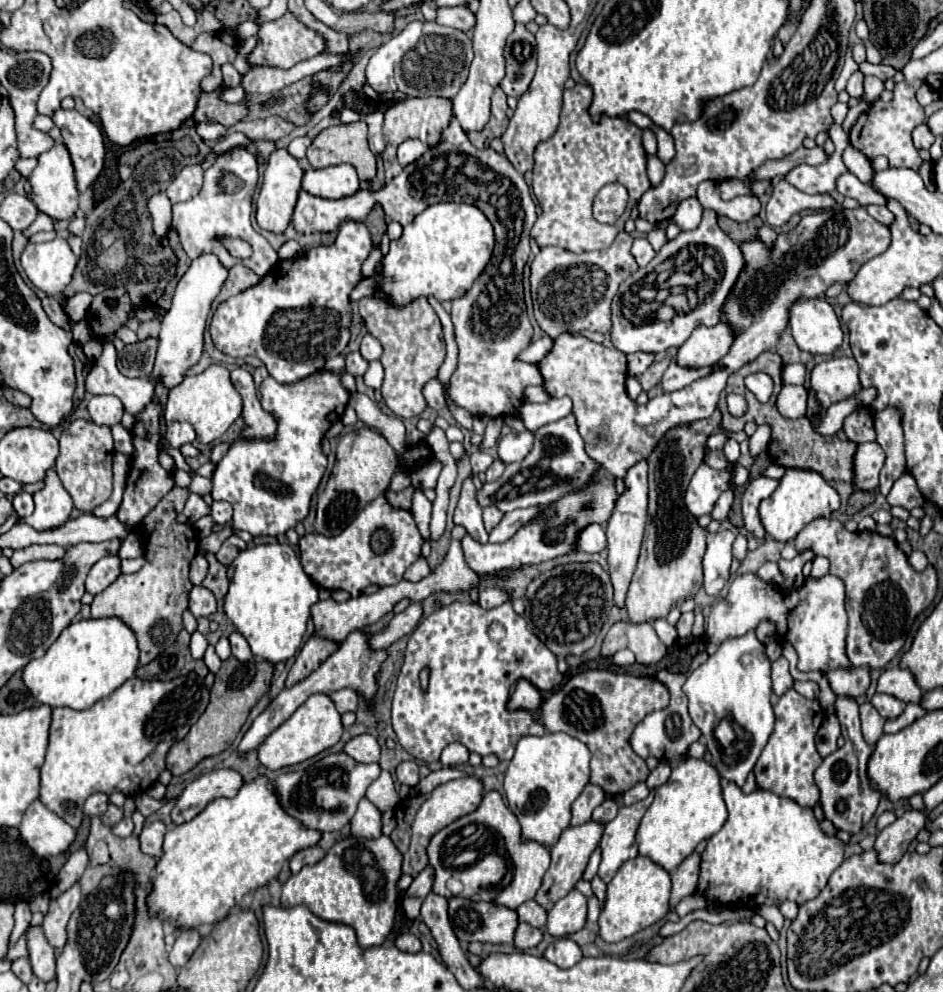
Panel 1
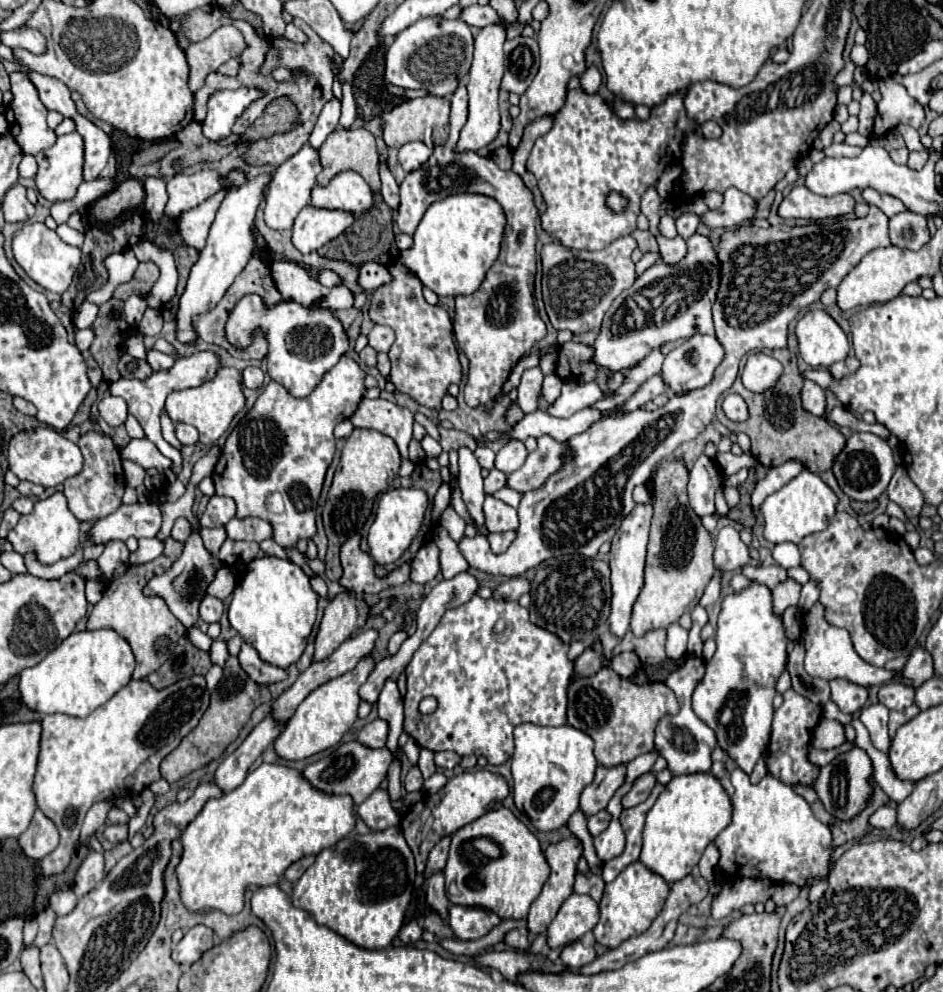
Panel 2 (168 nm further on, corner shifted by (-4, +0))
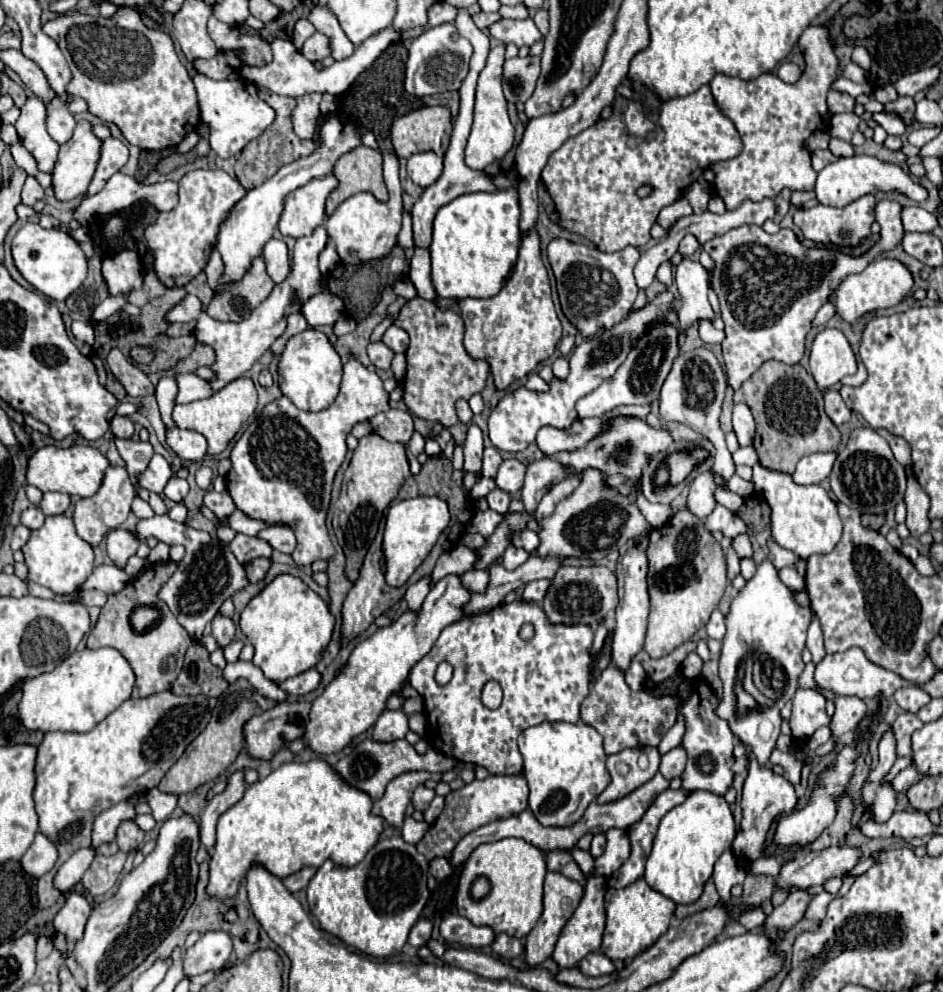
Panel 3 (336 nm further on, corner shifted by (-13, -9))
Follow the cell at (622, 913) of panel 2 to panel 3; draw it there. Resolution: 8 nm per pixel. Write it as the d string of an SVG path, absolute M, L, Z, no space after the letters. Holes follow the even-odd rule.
M640 878L622 890L610 888L606 892L604 908L606 908L606 930L600 950L610 960L626 962L644 952L646 948L650 948L668 930L676 904L664 894L650 888L644 878Z

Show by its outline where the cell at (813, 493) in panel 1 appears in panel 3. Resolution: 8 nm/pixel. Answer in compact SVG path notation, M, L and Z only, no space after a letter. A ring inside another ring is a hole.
M760 463L752 466L752 482L758 494L766 498L772 508L772 538L778 546L792 550L800 558L808 558L812 554L828 554L842 536L842 520L838 516L836 502L828 496L828 492L818 486L798 486L792 482L790 474L774 472L764 468Z

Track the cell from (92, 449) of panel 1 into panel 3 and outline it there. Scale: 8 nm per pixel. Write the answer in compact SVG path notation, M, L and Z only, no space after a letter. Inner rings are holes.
M108 466L100 490L94 496L82 498L76 504L74 522L76 522L78 536L84 538L88 544L96 546L110 530L116 530L120 524L124 524L124 520L130 514L130 504L132 504L134 496L136 496L136 488L132 486L126 468L124 466Z

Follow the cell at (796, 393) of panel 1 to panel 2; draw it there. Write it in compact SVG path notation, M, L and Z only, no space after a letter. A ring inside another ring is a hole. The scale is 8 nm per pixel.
M805 379L803 391L801 391L801 401L805 405L805 409L813 415L823 415L827 411L827 403L825 403L825 389L821 389L817 383Z

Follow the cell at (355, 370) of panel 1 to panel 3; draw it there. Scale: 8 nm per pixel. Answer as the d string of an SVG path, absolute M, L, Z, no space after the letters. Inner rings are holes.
M382 342L368 344L368 358L370 358L370 362L372 362L376 368L388 370L388 368L390 368L390 362L392 362L392 356L394 356L394 352L392 352L388 346L384 346Z

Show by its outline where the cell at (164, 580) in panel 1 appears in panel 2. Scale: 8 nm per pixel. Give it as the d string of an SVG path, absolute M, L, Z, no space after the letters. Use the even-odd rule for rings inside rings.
M169 537L165 541L163 553L157 559L143 563L143 565L129 565L129 569L123 575L119 575L117 579L113 579L105 585L101 601L93 607L93 611L87 619L89 631L113 629L131 645L135 663L137 663L135 671L133 671L133 679L145 679L149 673L157 671L173 655L177 641L187 633L187 629L181 625L181 621L177 621L177 617L173 617L173 613L169 611L169 607L165 605L163 599L145 597L141 593L141 589L145 587L145 583L151 577L161 575L165 569L169 569L173 565L173 561L181 555L181 549L183 549L183 543Z

